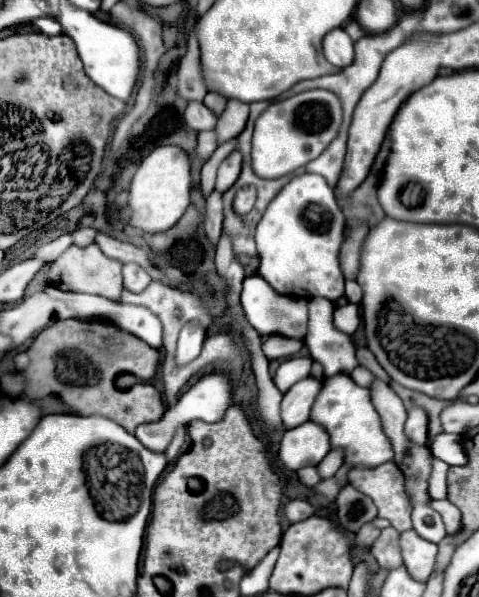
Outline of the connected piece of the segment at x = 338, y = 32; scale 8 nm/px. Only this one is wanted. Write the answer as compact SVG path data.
M341 27L329 31L323 37L323 55L325 55L325 59L331 65L337 65L337 67L351 65L351 59L353 59L353 41L349 39L349 35Z

